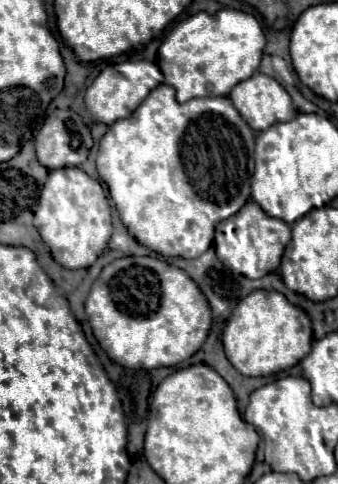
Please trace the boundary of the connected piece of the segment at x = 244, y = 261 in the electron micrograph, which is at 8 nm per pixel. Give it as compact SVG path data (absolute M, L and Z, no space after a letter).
M249 199L235 213L233 219L227 219L227 223L217 225L215 251L217 257L223 261L223 265L229 267L233 273L241 273L249 279L259 279L279 267L281 255L289 241L291 241L291 227L287 227L287 223L281 219L265 215L265 211L261 211L261 207Z

